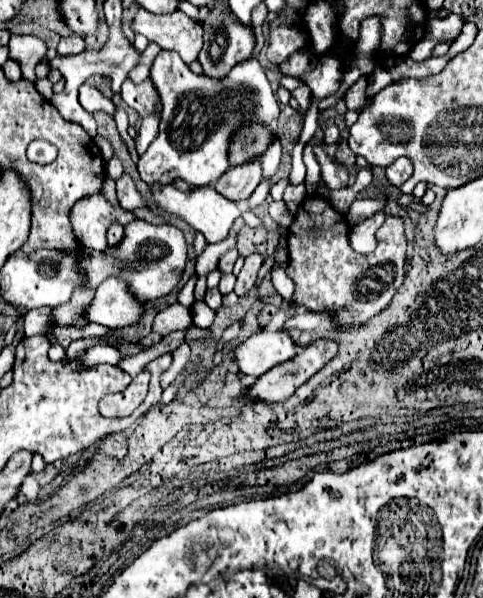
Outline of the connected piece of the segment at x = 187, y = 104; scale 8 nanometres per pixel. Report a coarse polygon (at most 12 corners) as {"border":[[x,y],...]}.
{"border":[[159,52],[163,112],[141,180],[193,188],[229,168],[243,120],[279,102],[255,56],[219,82]]}

